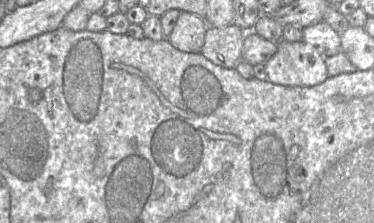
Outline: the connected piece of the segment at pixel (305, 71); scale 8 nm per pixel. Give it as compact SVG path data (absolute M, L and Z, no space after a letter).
M281 40L277 52L265 63L268 81L285 86L315 86L329 76L322 55L304 41Z

